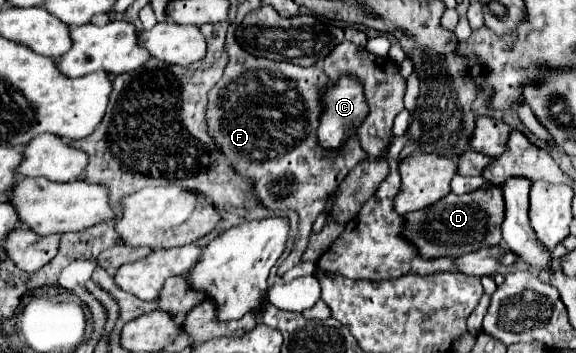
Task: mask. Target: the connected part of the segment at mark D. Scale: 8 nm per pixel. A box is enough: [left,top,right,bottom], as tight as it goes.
[401,186,505,258]

